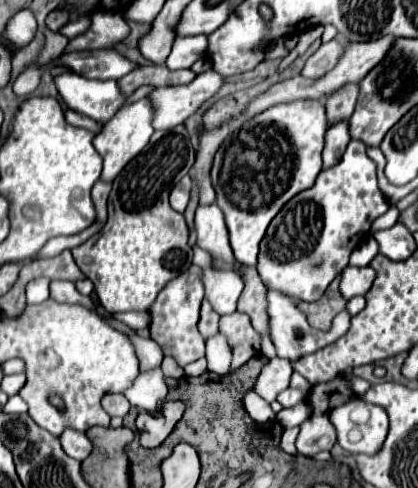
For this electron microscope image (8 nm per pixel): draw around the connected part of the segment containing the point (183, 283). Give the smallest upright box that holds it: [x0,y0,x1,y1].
[150,265,204,367]

